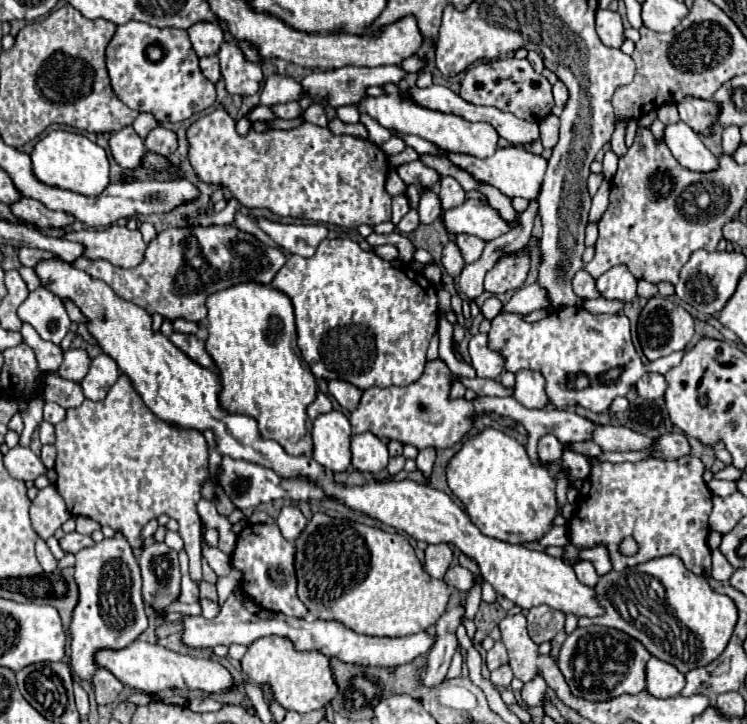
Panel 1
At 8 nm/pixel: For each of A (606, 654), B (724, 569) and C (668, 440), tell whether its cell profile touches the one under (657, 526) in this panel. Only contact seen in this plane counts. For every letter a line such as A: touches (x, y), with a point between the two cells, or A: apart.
A: apart
B: touches (711, 565)
C: touches (668, 459)

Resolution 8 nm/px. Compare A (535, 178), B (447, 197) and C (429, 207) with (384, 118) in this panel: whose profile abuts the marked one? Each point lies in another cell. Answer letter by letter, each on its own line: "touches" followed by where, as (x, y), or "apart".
A: touches (469, 154)
B: apart
C: apart

